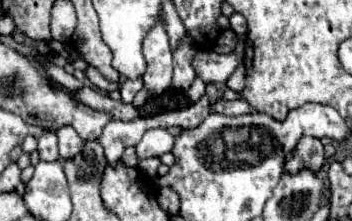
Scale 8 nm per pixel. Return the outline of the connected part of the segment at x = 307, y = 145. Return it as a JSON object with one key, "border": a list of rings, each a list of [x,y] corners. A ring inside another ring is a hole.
{"border":[[[303,137],[293,149],[293,157],[285,163],[285,171],[299,171],[299,167],[311,167],[311,171],[319,171],[325,163],[323,145],[317,137]]]}

